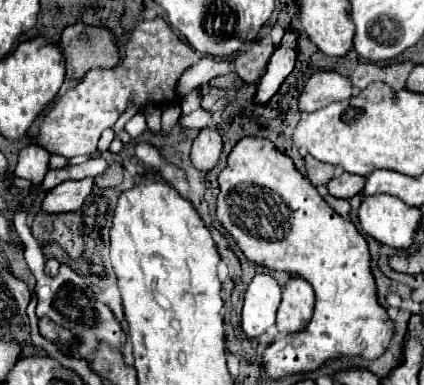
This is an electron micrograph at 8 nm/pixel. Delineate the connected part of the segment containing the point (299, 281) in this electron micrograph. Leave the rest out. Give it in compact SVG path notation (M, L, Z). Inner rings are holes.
M292 277L282 291L282 303L276 317L278 331L284 335L304 331L312 319L312 311L314 289L302 277Z

